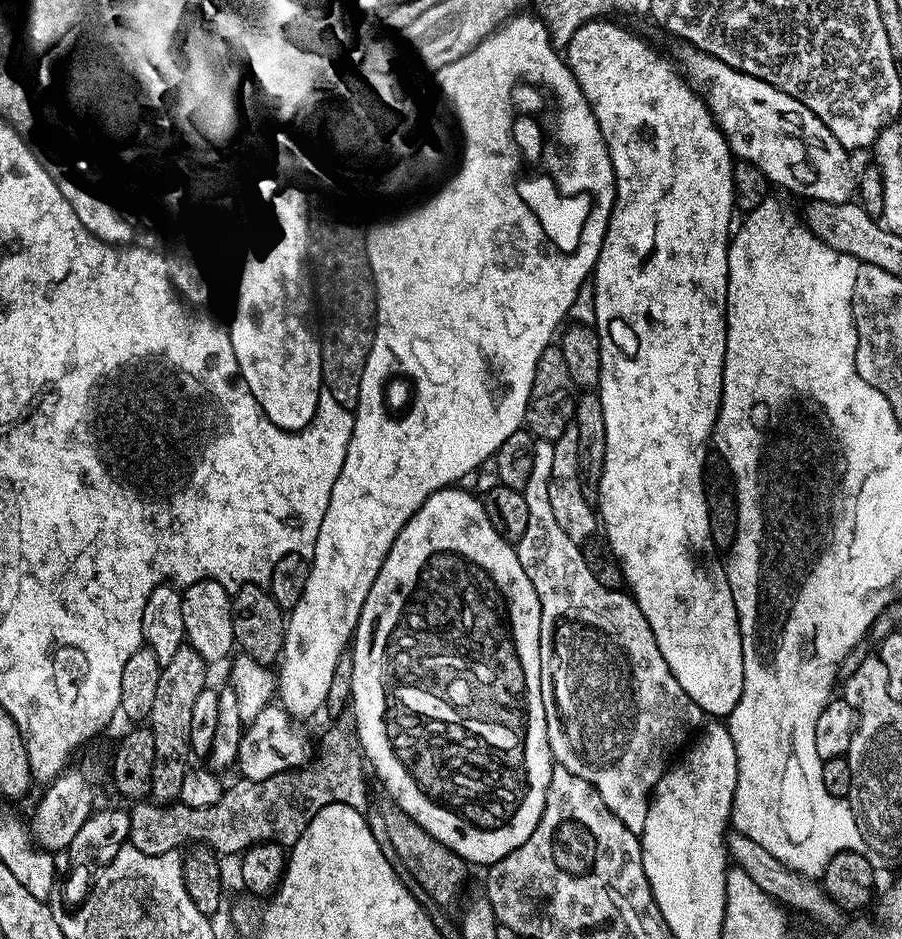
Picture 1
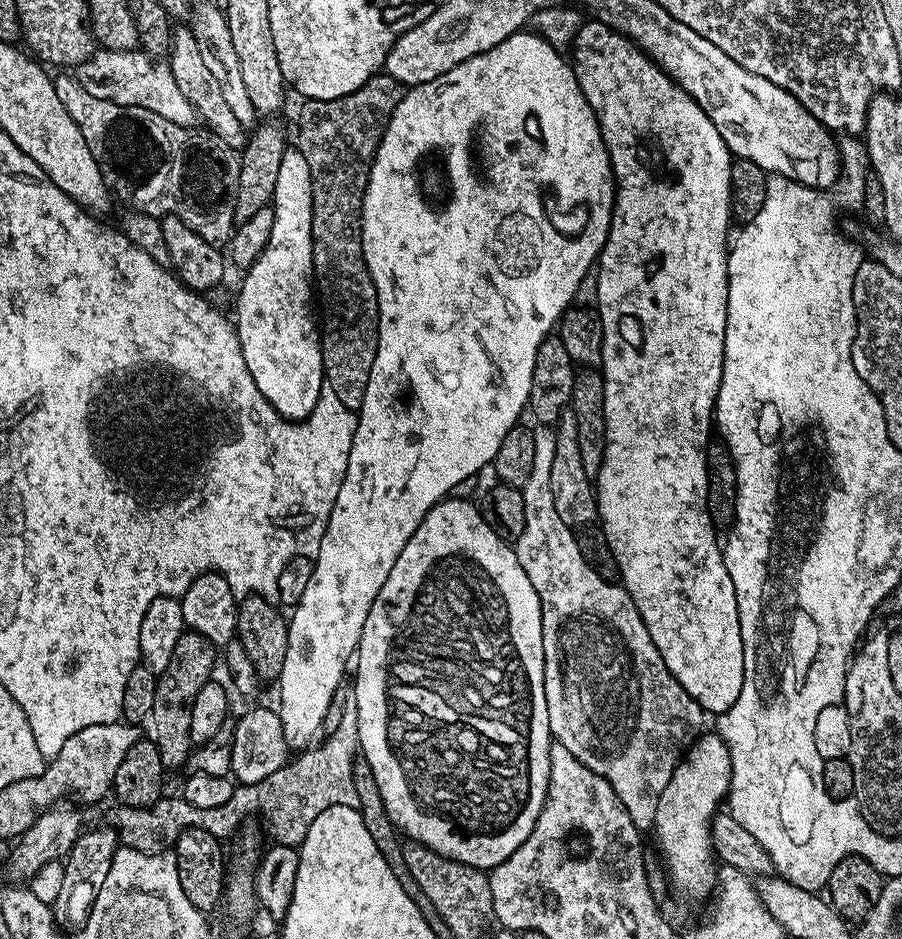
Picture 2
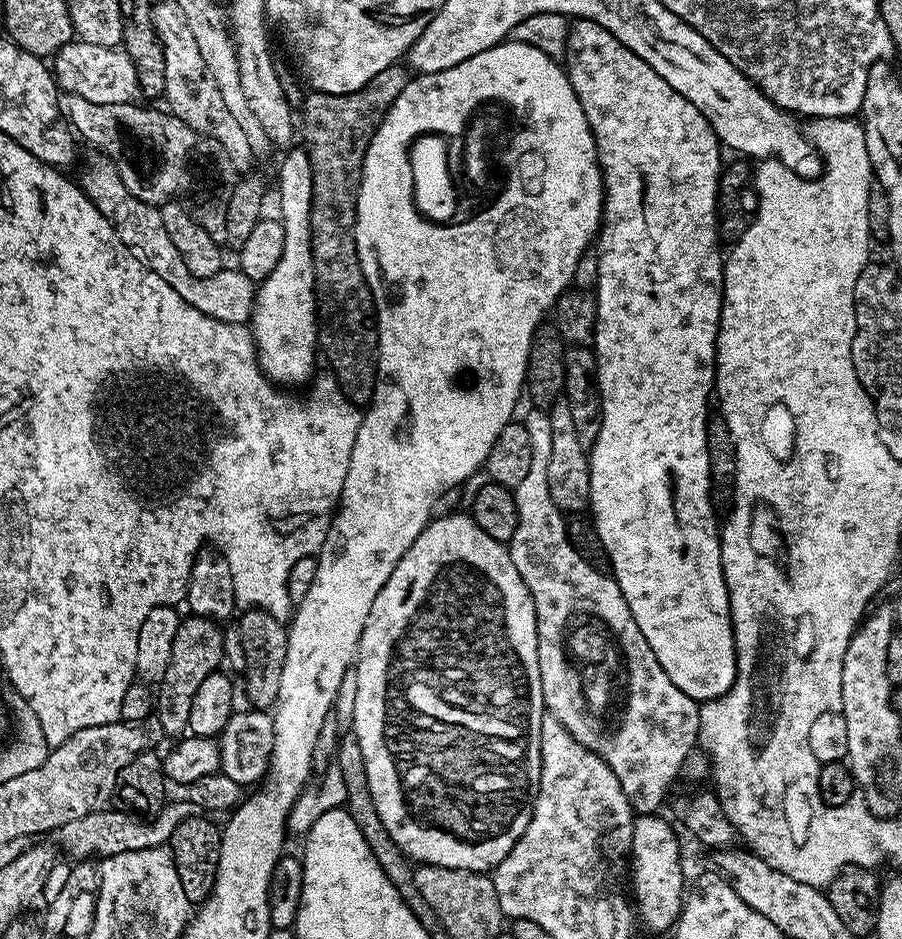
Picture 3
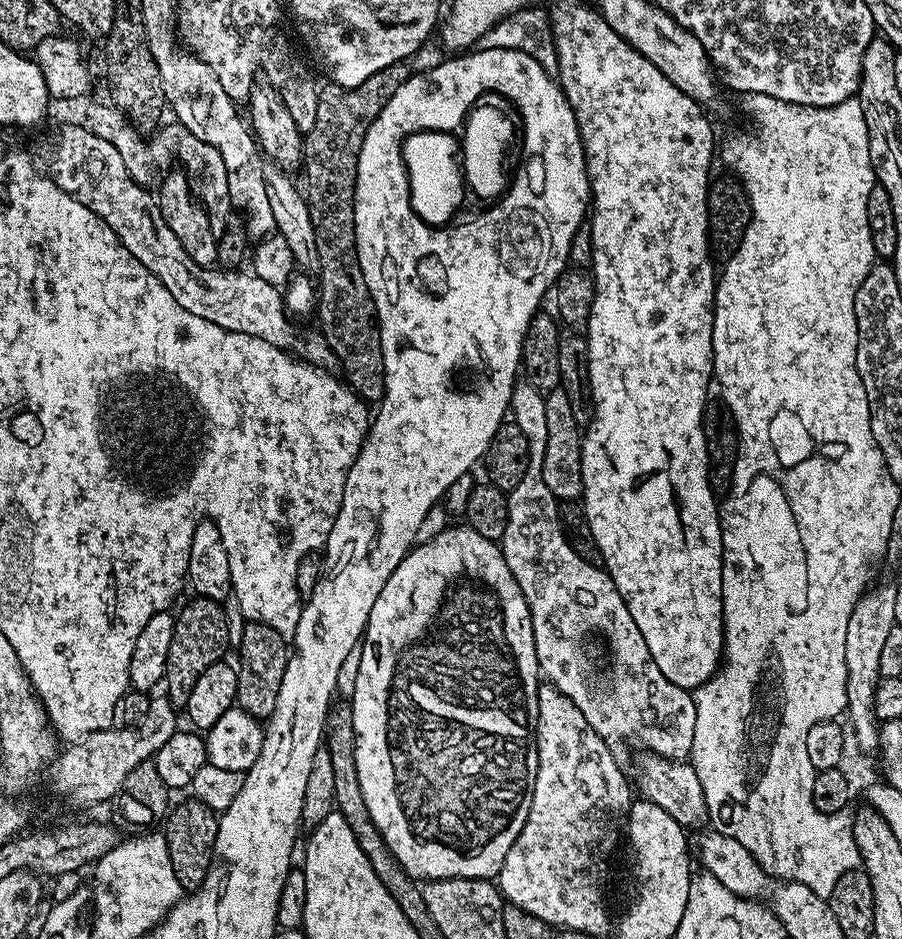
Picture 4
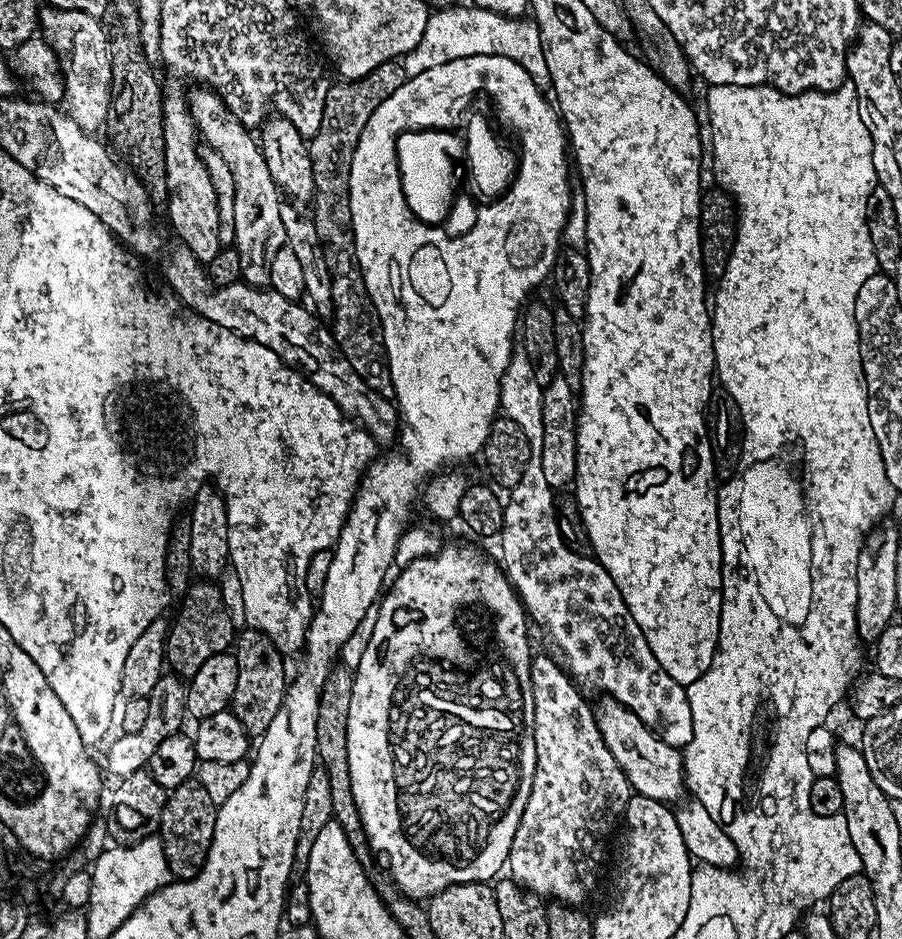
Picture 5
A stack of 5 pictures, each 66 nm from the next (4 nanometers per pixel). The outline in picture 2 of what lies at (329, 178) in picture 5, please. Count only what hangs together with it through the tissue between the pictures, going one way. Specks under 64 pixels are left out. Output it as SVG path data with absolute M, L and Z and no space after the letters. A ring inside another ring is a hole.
M377 74L372 77L372 79L367 80L365 84L358 90L354 90L354 94L346 94L342 98L334 98L333 100L304 100L301 103L300 108L300 117L296 120L296 140L294 140L294 147L296 147L302 155L306 158L306 166L310 166L310 182L312 183L312 270L314 273L314 288L315 291L318 293L318 300L320 296L320 308L324 311L324 320L322 316L322 328L320 334L320 349L322 350L322 366L324 367L324 378L326 383L331 386L334 390L334 394L338 394L338 399L341 400L342 406L346 406L347 408L353 410L359 410L362 406L362 398L366 394L366 382L370 378L370 366L374 366L374 354L376 353L376 347L378 346L378 330L376 329L376 325L380 323L380 311L378 310L378 302L376 301L376 287L374 286L374 282L370 278L370 270L366 266L366 262L364 261L364 255L362 254L362 246L360 245L360 219L362 218L362 206L364 205L364 191L366 190L366 186L368 185L368 175L370 174L370 170L372 169L372 160L376 156L376 148L380 145L380 140L384 137L384 128L388 125L388 119L392 117L392 112L398 106L398 102L403 98L405 94L405 89L399 84L393 76L387 74Z

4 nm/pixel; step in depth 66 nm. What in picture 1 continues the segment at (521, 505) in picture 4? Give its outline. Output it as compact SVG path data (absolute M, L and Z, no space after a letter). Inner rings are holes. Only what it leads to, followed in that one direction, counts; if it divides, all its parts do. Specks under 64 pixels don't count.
M536 440L534 470L530 474L530 482L526 482L526 486L522 490L526 498L526 506L530 510L530 519L526 522L526 534L522 534L519 544L515 545L518 558L522 562L522 570L526 570L526 578L530 578L540 602L540 681L542 682L542 706L546 710L546 734L550 742L553 761L559 767L570 770L570 774L578 774L578 778L595 784L596 793L602 798L602 802L608 807L610 814L614 814L614 818L618 818L618 822L622 822L622 826L626 826L626 830L638 834L642 830L642 826L646 826L646 810L652 789L664 777L664 769L669 767L670 761L673 759L672 754L680 745L683 747L689 737L705 723L706 716L701 712L698 704L690 698L690 694L686 694L686 690L682 690L682 686L678 686L678 678L674 678L674 674L666 666L666 658L662 658L662 650L658 650L658 642L654 642L654 634L635 600L627 591L615 592L602 586L602 582L598 582L598 578L594 578L594 574L590 574L590 566L586 566L581 545L577 541L566 538L562 526L558 526L558 521L554 519L554 510L550 510L550 486L548 485L550 465L553 462L553 441Z

